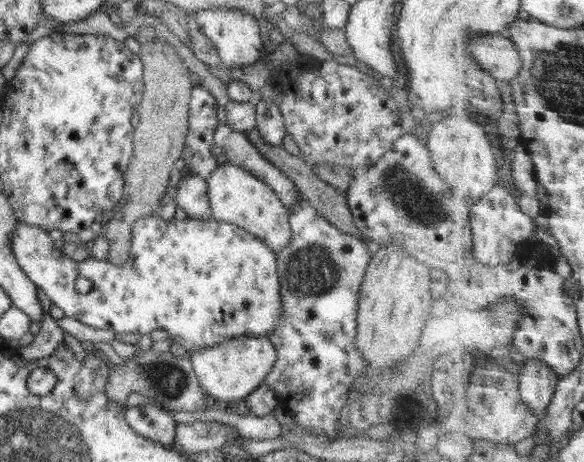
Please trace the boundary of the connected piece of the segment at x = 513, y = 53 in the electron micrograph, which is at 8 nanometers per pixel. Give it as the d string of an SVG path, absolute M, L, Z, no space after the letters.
M485 35L469 43L469 56L500 82L512 81L523 72L520 47L507 35Z

